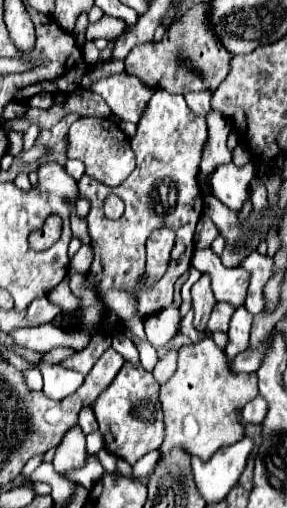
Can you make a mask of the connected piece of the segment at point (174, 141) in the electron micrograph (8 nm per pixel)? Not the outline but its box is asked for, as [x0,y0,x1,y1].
[48,89,206,337]

